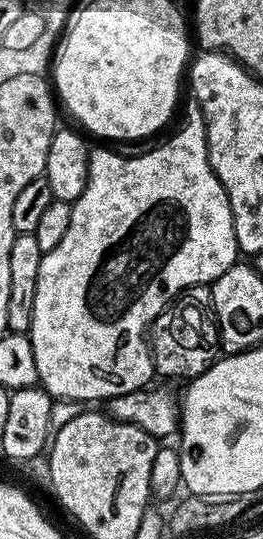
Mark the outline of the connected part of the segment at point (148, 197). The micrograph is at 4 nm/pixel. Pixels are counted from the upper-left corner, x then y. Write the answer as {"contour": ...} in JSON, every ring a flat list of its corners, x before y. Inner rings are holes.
{"contour":[[194,101,188,103,187,120,184,121,183,128,168,143,163,143,160,147,145,152,144,155,131,155,128,159,123,155,114,155,103,147,97,148,96,151,94,148,87,156,87,184,81,197,71,204,69,229,65,229,65,237,61,237,60,243,52,251,43,253,41,269,37,273,37,297,33,297,33,321,29,332,33,361,37,365,39,383,44,391,50,393,52,400,106,401,118,395,144,390,152,382,151,375,156,374,155,362,151,360,151,348,145,338,155,318,172,306,174,299,171,298,178,291,183,291,186,287,195,287,198,283,204,285,214,283,217,277,221,277,221,273,228,271,237,261,240,249,235,240,231,206,221,181,211,168,203,114,198,103]]}

